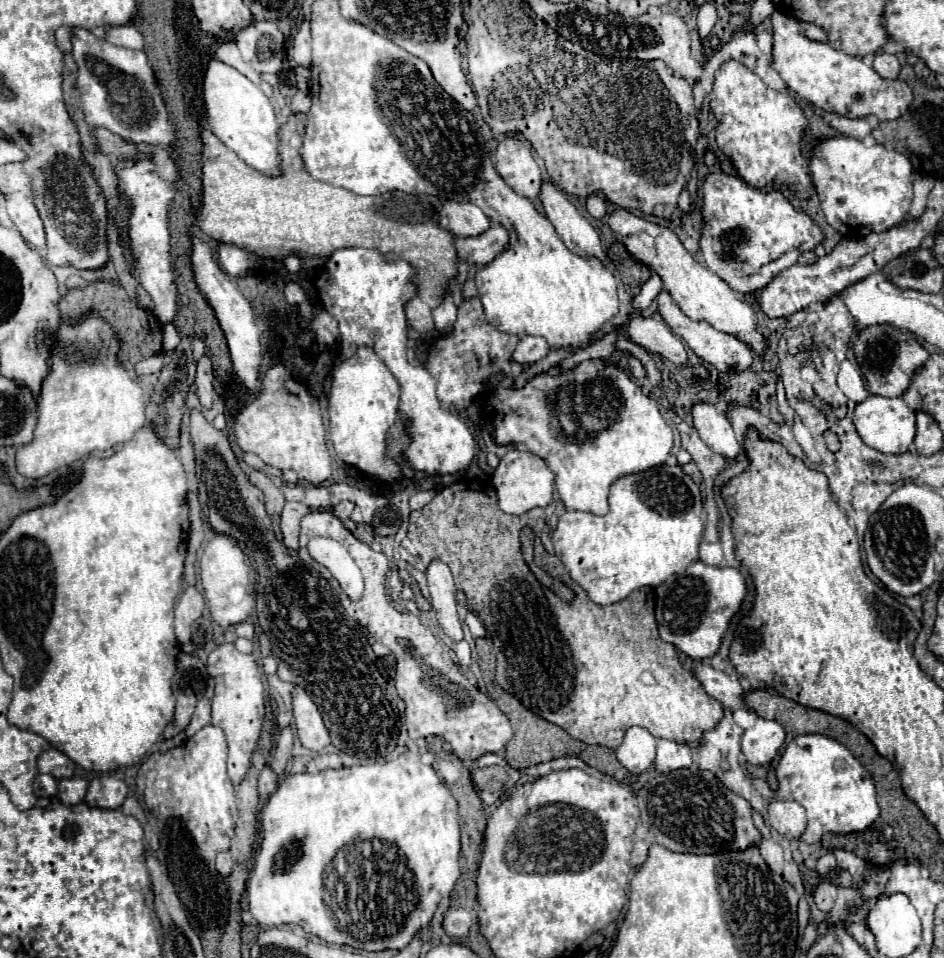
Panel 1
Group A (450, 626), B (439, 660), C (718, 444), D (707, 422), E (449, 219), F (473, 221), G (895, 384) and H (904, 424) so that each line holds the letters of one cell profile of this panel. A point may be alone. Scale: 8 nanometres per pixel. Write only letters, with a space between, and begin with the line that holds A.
A
B
C D
E F
G
H

